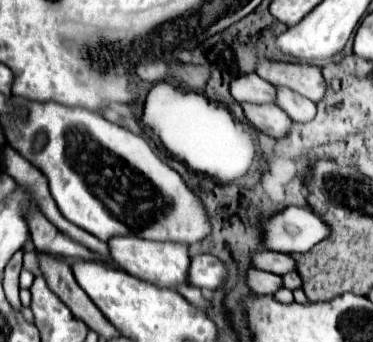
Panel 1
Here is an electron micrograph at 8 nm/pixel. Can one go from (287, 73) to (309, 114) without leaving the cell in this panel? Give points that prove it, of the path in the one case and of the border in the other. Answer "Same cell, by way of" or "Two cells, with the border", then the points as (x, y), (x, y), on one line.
Two cells, with the border (276, 87), (289, 88), (291, 91), (297, 92), (317, 103)

